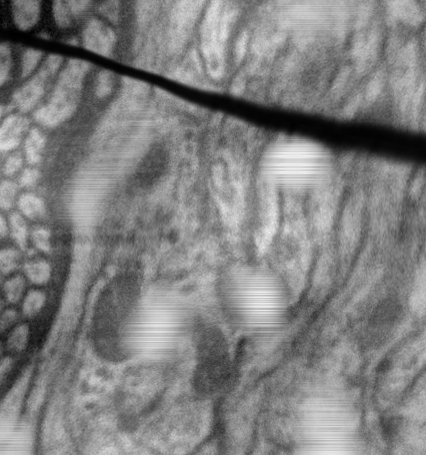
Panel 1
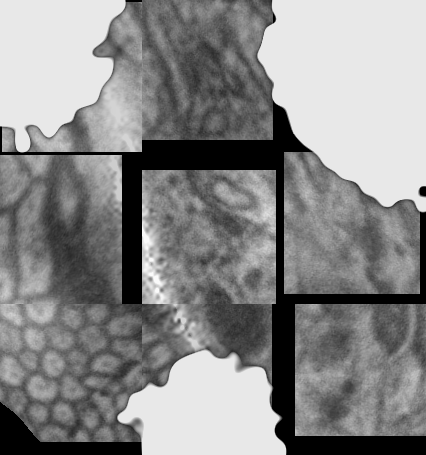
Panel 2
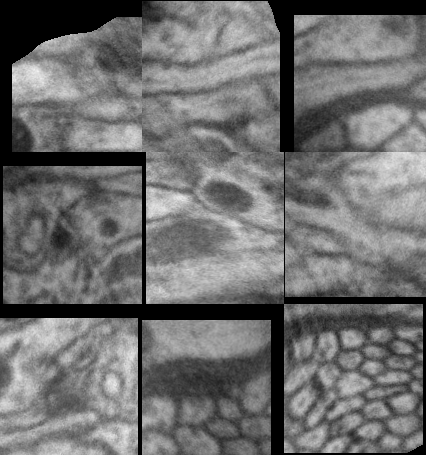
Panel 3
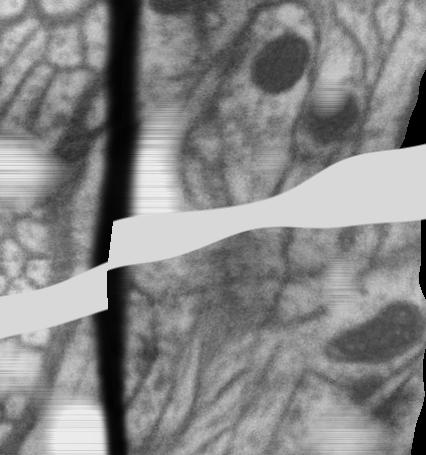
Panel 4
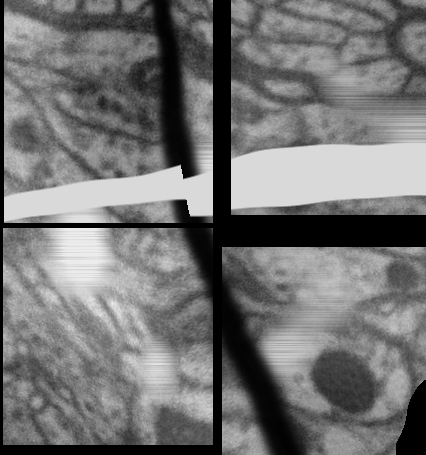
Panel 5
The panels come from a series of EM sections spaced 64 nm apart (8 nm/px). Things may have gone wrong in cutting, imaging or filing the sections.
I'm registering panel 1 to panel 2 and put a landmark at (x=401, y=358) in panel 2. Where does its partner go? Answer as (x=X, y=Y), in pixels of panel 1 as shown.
(x=202, y=408)

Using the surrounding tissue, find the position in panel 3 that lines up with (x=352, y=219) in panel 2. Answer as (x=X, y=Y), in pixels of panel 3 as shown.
(x=376, y=282)

